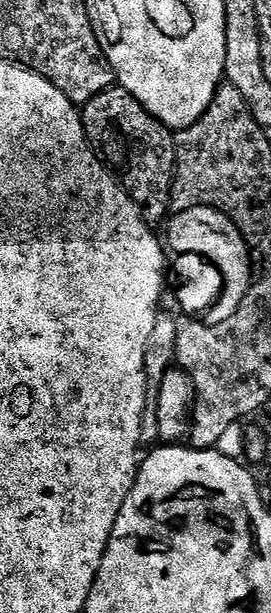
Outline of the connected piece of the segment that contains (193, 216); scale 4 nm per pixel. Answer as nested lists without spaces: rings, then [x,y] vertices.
[[[198,206],[178,211],[168,224],[167,237],[165,237],[167,246],[175,246],[179,252],[201,252],[207,256],[215,256],[217,264],[225,270],[227,290],[217,305],[209,308],[204,314],[203,320],[208,326],[229,320],[229,317],[235,315],[237,308],[244,302],[255,279],[253,260],[245,260],[245,257],[251,254],[246,235],[237,228],[235,222],[227,214],[211,206]]]

